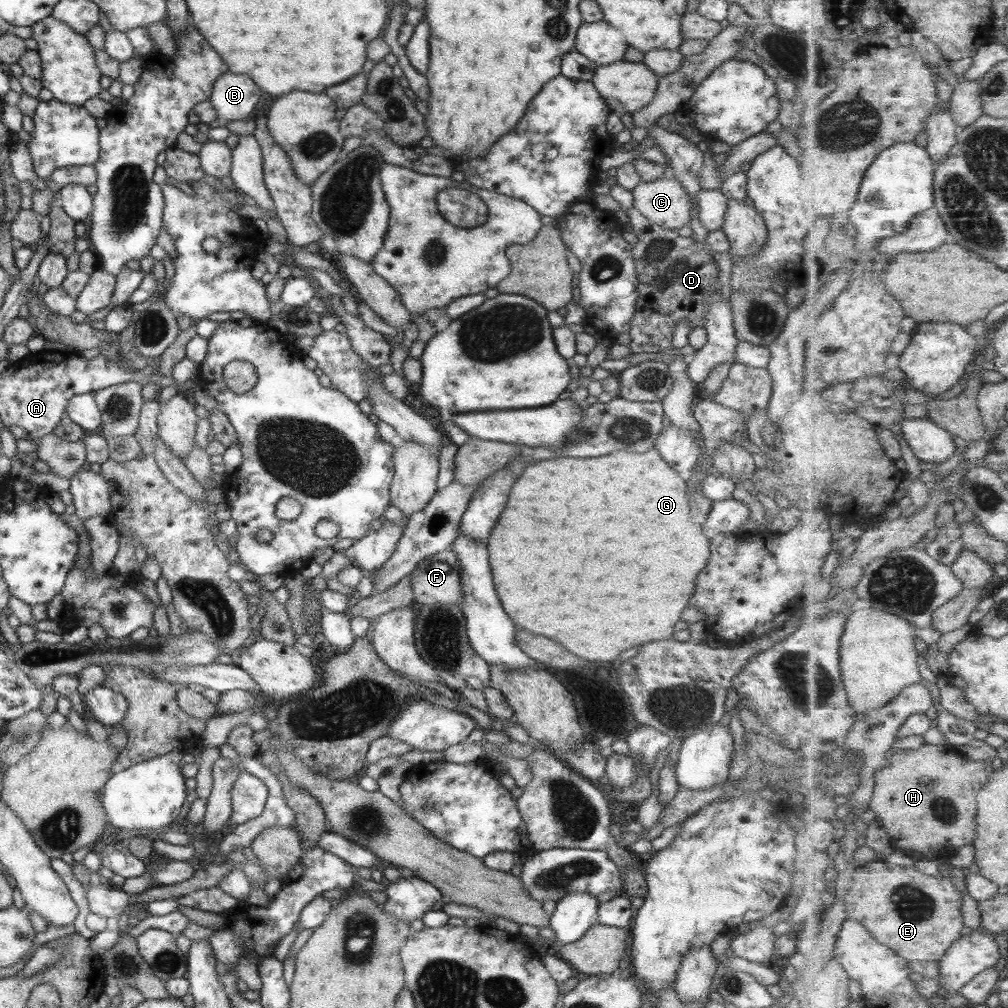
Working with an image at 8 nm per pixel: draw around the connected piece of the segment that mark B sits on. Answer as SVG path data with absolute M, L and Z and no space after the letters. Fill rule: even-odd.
M221 74L215 79L209 95L221 123L230 120L248 120L254 116L261 90L245 74Z

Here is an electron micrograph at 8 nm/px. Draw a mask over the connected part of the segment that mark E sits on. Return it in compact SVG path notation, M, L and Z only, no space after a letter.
M881 859L878 861L873 861L872 863L867 863L864 866L857 866L854 874L853 886L849 889L849 892L844 897L845 905L847 905L846 911L848 919L864 923L864 925L870 930L871 934L879 942L890 946L893 950L896 950L898 955L901 955L903 958L906 958L909 961L940 962L940 960L945 956L945 953L947 953L948 950L952 948L953 943L957 942L961 938L961 932L963 932L963 928L965 928L964 912L962 910L963 898L961 898L962 894L958 886L949 878L949 876L925 874L925 872L917 870L917 868L913 867L913 865L893 865L888 863L886 860Z

